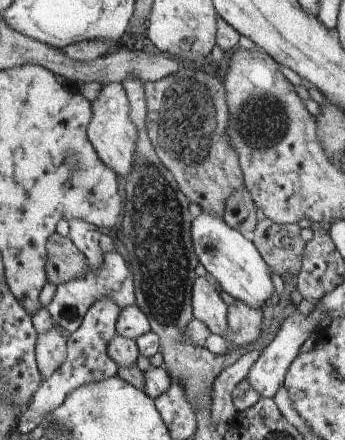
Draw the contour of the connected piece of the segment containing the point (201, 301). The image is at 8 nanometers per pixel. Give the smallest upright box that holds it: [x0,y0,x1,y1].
[192,276,229,338]

